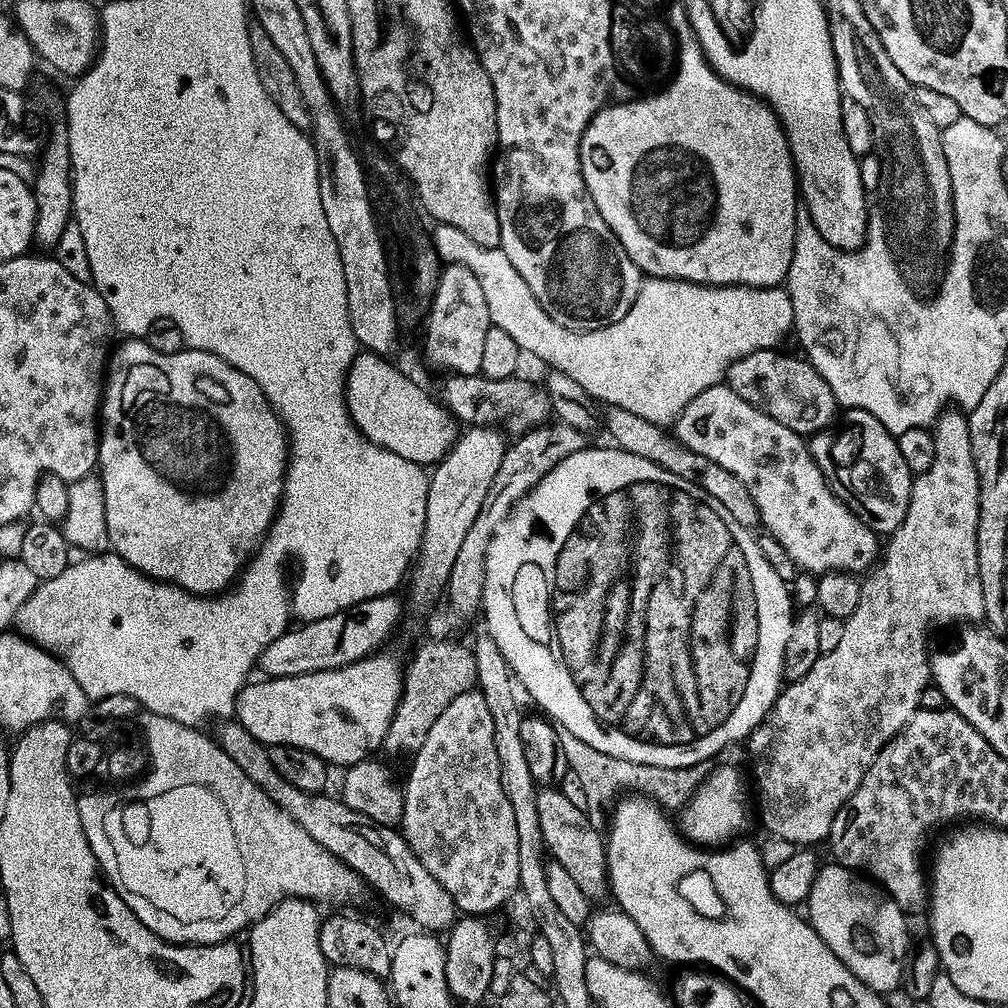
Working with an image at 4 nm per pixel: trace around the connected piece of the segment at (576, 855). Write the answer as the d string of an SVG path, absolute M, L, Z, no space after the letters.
M544 786L536 793L538 824L542 826L544 847L551 859L557 860L574 877L582 894L586 894L593 902L600 902L606 896L608 882L608 849L605 837L592 825L593 817L579 803L576 805L566 793L559 792L560 790L556 786Z

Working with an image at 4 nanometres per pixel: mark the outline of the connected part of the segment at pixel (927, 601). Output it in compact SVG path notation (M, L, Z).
M944 410L935 419L934 423L931 425L930 431L932 433L932 461L930 466L925 472L915 473L914 479L912 481L912 489L910 490L910 506L906 510L906 518L902 522L902 526L898 526L898 530L894 530L891 536L887 537L885 546L882 548L882 555L877 559L874 567L863 577L860 586L860 597L858 598L858 606L854 606L854 614L850 614L848 619L844 621L844 629L842 630L842 638L838 641L838 646L835 650L830 650L825 652L817 658L814 662L814 666L810 666L810 670L806 670L806 678L801 680L791 681L781 691L780 695L777 696L776 700L772 704L772 708L764 715L764 720L760 725L752 731L751 736L748 737L746 741L746 747L748 747L748 752L752 755L752 776L756 779L756 792L760 795L760 820L764 823L764 828L768 832L773 832L780 840L785 840L788 844L796 844L792 846L816 846L816 844L821 840L821 842L827 841L830 830L832 829L832 823L834 818L838 814L838 810L845 802L850 798L850 794L854 794L858 790L858 786L862 782L862 778L866 774L866 770L874 762L876 755L881 752L882 749L888 742L895 738L898 733L906 726L906 722L910 722L910 718L917 710L920 708L920 699L922 698L922 690L926 690L930 687L930 647L928 648L928 631L931 630L935 624L956 624L959 625L961 622L980 622L984 620L983 612L983 598L982 598L982 585L981 579L978 576L978 551L977 551L977 533L978 533L978 512L979 512L979 478L978 471L975 469L974 457L971 453L970 446L970 430L968 429L968 417L963 411L952 410L956 412L949 412L949 410Z

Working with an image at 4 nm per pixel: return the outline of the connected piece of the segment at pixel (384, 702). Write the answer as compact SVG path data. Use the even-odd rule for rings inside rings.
M381 650L364 660L347 664L334 670L311 672L301 676L274 676L262 682L247 683L236 699L235 715L253 738L266 747L274 745L292 745L295 748L310 750L318 754L325 763L333 767L349 768L358 761L369 759L377 749L383 747L390 722L404 691L404 673L402 660L396 656L387 656Z

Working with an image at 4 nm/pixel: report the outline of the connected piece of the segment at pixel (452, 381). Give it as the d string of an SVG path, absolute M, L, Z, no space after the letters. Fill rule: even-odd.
M449 375L448 380L444 384L443 403L449 412L456 417L457 421L464 426L500 426L503 420L508 420L507 431L512 434L523 434L531 431L532 428L539 428L550 420L550 405L548 393L543 387L535 388L528 380L520 380L521 378L505 378L495 380L494 378L486 378L482 375L474 376L458 376Z

